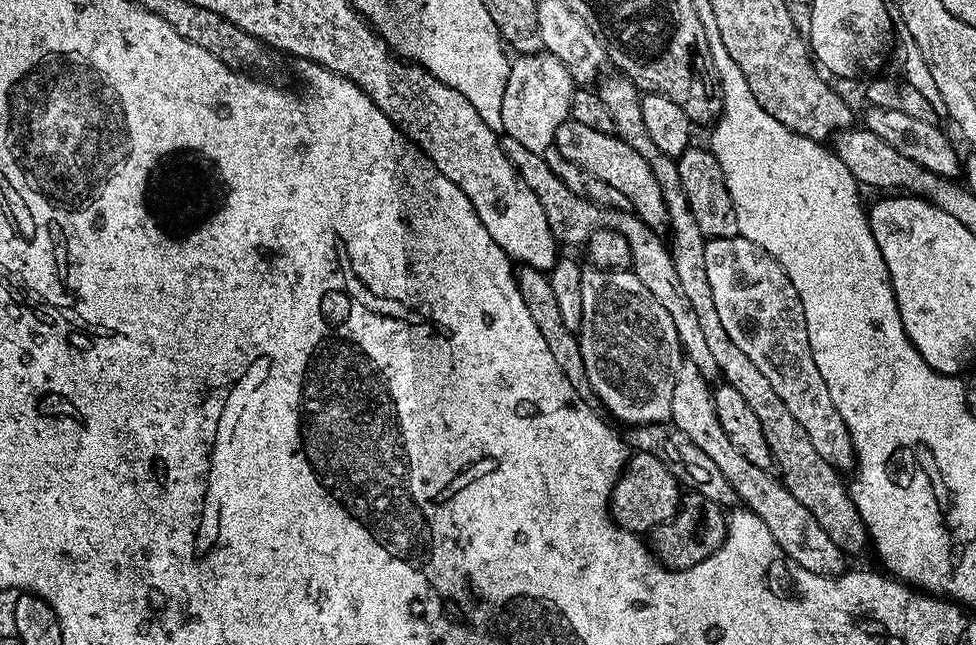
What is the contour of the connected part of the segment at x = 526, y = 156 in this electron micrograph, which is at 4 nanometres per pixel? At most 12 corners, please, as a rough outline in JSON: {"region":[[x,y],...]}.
{"region":[[504,136],[505,154],[538,194],[561,245],[583,245],[591,202],[573,192],[541,153]]}

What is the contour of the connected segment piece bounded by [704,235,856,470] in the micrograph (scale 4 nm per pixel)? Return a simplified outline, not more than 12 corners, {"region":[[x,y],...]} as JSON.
{"region":[[745,236],[704,249],[714,307],[833,468],[856,451],[802,298]]}

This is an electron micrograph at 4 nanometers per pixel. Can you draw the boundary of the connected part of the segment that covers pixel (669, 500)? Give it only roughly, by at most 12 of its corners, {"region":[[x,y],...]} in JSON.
{"region":[[636,452],[612,487],[616,527],[651,533],[675,516],[677,473]]}

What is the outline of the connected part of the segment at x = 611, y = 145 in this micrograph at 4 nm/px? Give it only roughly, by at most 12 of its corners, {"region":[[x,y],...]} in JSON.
{"region":[[569,118],[554,148],[618,190],[659,233],[668,228],[650,162],[618,135]]}

